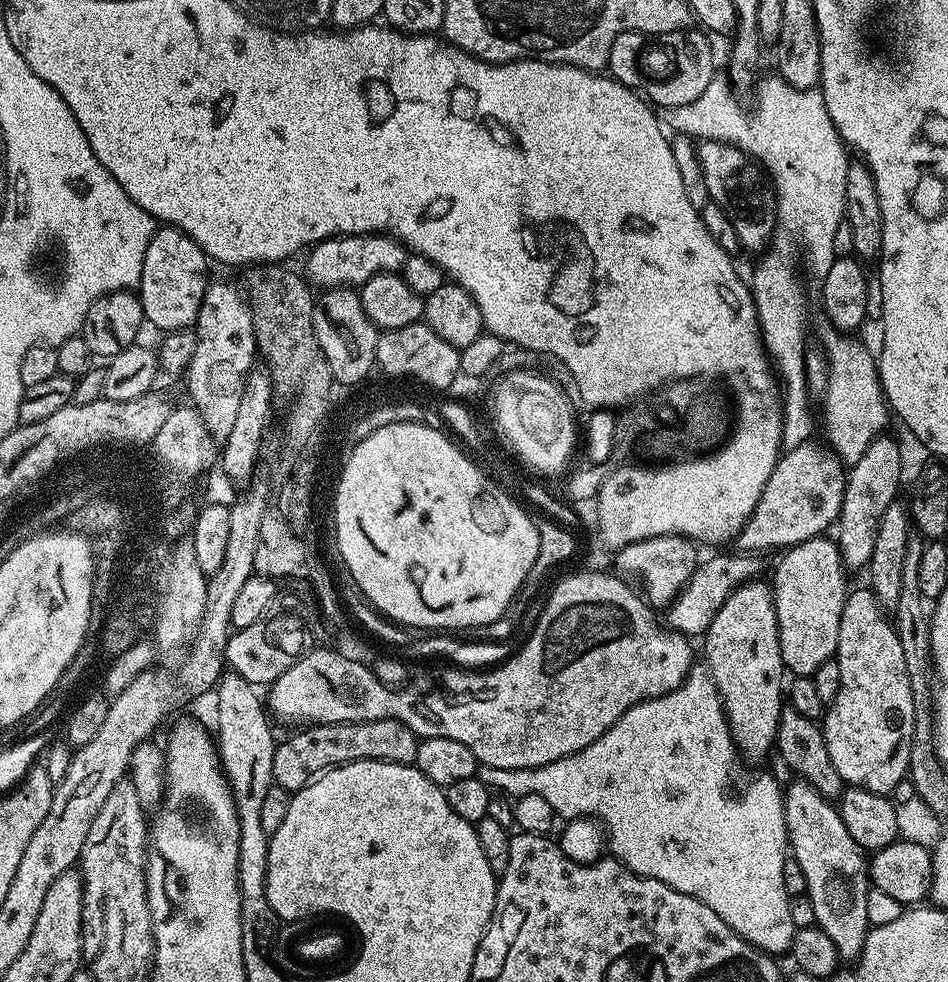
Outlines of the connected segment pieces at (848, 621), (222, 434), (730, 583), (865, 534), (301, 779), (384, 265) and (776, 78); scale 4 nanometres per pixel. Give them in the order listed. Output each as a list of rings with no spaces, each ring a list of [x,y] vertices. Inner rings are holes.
[[[853,587],[842,606],[842,622],[838,630],[838,646],[834,657],[838,662],[838,671],[842,673],[842,686],[838,686],[838,698],[834,698],[834,702],[827,705],[822,717],[822,727],[826,750],[830,750],[830,762],[834,762],[834,770],[838,770],[845,785],[892,794],[898,784],[908,776],[912,741],[916,739],[914,694],[896,625],[890,619],[889,613],[881,608],[871,587],[863,587]]]
[[[213,279],[202,298],[202,306],[198,310],[194,331],[196,334],[194,358],[188,364],[186,373],[188,392],[192,395],[190,404],[200,412],[213,439],[216,442],[223,442],[234,426],[238,401],[242,398],[242,386],[246,386],[246,374],[258,360],[254,322],[243,291],[237,285],[235,288],[228,280]]]
[[[733,551],[733,556],[712,556],[709,560],[701,559],[697,563],[694,574],[688,580],[683,592],[676,597],[675,602],[669,604],[666,609],[667,627],[673,632],[680,632],[689,638],[703,637],[707,632],[710,622],[714,622],[714,614],[722,610],[722,602],[734,594],[742,585],[755,581],[756,576],[763,570],[764,564],[759,555]]]
[[[881,434],[870,442],[870,446],[866,446],[866,454],[862,454],[862,458],[858,458],[858,462],[847,469],[844,501],[838,521],[838,543],[845,569],[867,569],[874,554],[874,541],[878,538],[878,522],[882,522],[886,506],[897,503],[896,491],[900,488],[900,471],[903,468],[904,456],[900,453],[899,442],[891,440],[888,434]]]
[[[367,720],[357,724],[313,724],[301,727],[301,732],[281,739],[274,750],[272,779],[275,787],[286,789],[289,794],[301,792],[321,772],[339,768],[342,764],[353,764],[359,760],[385,760],[391,764],[415,765],[420,740],[400,720]]]
[[[368,232],[364,236],[334,236],[311,245],[306,276],[317,289],[355,288],[365,284],[379,272],[403,273],[409,249],[394,236]]]
[[[717,74],[713,76],[710,86],[702,90],[700,97],[694,98],[694,102],[686,102],[686,106],[667,109],[662,120],[669,129],[673,128],[673,133],[697,138],[699,141],[717,140],[742,149],[760,163],[776,189],[776,230],[770,247],[759,257],[760,265],[757,266],[752,280],[750,279],[750,291],[752,301],[756,304],[756,317],[760,323],[760,335],[764,337],[764,347],[768,349],[774,371],[782,385],[783,447],[789,449],[805,443],[812,432],[812,424],[808,421],[808,408],[804,405],[804,327],[808,324],[808,304],[804,301],[804,292],[800,289],[799,278],[796,277],[796,247],[804,251],[804,260],[816,278],[822,278],[836,260],[834,234],[838,231],[838,226],[845,223],[846,170],[850,163],[850,152],[841,140],[834,122],[830,122],[830,110],[826,110],[824,95],[820,91],[816,88],[795,88],[787,84],[779,74],[771,75],[755,85],[756,105],[753,106],[752,112],[744,112],[743,106],[736,101],[736,96],[732,93],[733,85],[723,75]]]

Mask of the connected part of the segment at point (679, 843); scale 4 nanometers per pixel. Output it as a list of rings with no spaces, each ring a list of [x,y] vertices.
[[[696,666],[680,685],[674,690],[670,690],[665,696],[644,700],[641,704],[628,708],[626,714],[622,718],[618,718],[618,722],[614,722],[614,726],[610,726],[610,730],[606,730],[606,734],[602,734],[602,738],[598,738],[590,746],[586,746],[566,758],[558,758],[546,766],[519,768],[518,770],[481,767],[478,775],[480,781],[487,784],[489,789],[495,790],[505,797],[519,798],[526,794],[538,794],[542,798],[546,798],[546,802],[550,802],[553,813],[557,817],[564,816],[565,821],[595,818],[602,822],[606,829],[606,844],[610,852],[612,848],[611,855],[623,862],[629,870],[637,872],[639,876],[666,882],[666,886],[670,886],[682,894],[690,894],[690,898],[698,898],[698,902],[710,906],[744,940],[751,942],[756,948],[760,948],[769,955],[780,956],[782,952],[787,953],[791,949],[793,936],[797,930],[791,921],[789,904],[791,897],[783,881],[782,866],[788,848],[788,831],[784,817],[782,784],[779,784],[770,773],[760,772],[753,780],[746,781],[737,792],[732,792],[731,784],[736,780],[736,760],[738,761],[738,749],[735,742],[732,741],[732,731],[724,713],[722,698],[718,694],[716,684],[712,681],[707,667]]]

